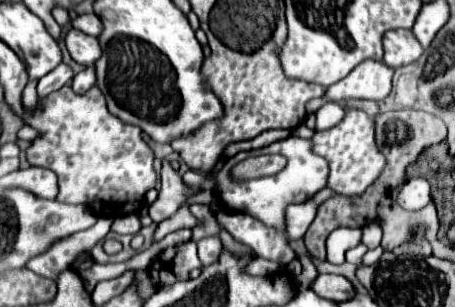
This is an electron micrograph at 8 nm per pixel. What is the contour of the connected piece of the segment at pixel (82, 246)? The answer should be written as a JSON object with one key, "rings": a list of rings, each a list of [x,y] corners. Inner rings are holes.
{"rings":[[[99,217],[99,221],[85,231],[79,231],[71,237],[65,237],[61,241],[57,241],[47,253],[31,259],[27,263],[27,269],[31,269],[33,273],[37,273],[39,277],[45,279],[57,279],[57,275],[65,269],[71,269],[73,261],[81,255],[93,249],[93,245],[101,239],[105,239],[105,235],[111,229],[113,219],[109,217]]]}

